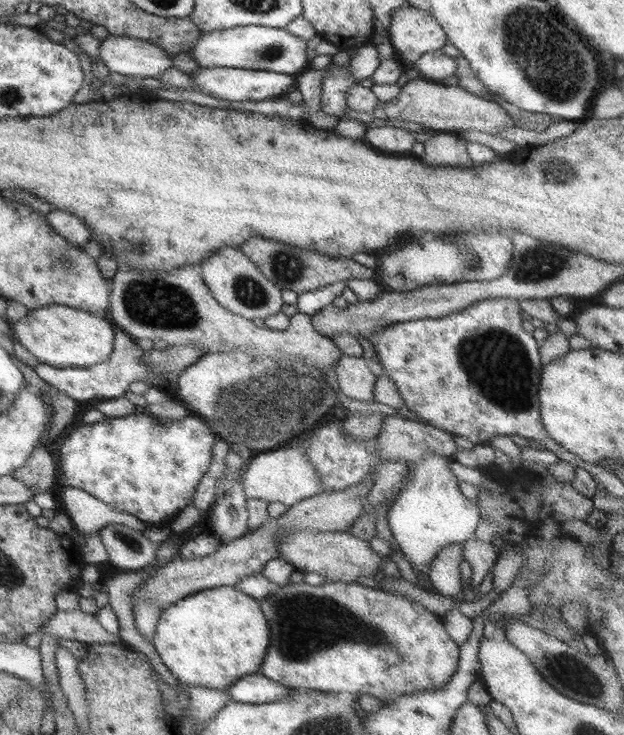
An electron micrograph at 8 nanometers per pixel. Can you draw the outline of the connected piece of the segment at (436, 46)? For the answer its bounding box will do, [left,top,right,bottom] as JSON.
[387,4,449,68]

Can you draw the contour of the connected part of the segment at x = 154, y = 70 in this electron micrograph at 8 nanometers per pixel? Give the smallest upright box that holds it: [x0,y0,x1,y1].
[99,35,174,80]

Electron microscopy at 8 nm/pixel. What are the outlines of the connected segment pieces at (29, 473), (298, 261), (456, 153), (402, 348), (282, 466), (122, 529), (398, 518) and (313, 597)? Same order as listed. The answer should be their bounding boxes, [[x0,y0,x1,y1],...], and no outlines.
[[11,446,57,492],[239,238,362,294],[424,133,473,167],[371,298,572,462],[241,445,322,507],[99,523,157,572],[387,454,480,590],[261,581,459,702]]

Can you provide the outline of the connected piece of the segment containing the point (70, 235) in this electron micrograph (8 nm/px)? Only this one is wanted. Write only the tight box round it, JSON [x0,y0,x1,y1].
[45,209,90,247]

